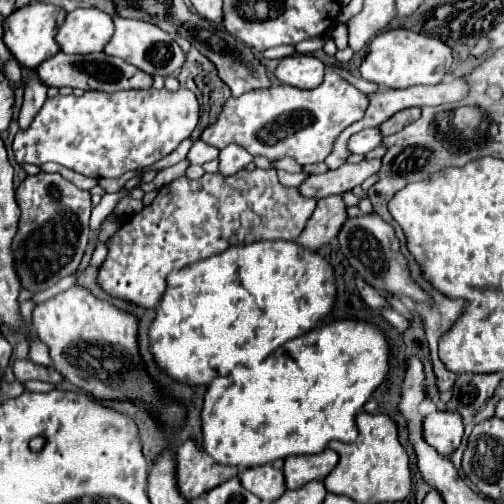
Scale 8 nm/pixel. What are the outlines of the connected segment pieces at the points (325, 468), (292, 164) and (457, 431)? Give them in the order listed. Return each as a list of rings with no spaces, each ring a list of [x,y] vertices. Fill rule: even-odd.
[[[324,449],[316,455],[292,455],[284,461],[284,479],[288,489],[300,489],[310,481],[324,481],[324,477],[336,467],[338,455],[332,449]]]
[[[285,156],[279,160],[274,160],[273,165],[277,170],[284,170],[291,173],[298,173],[303,171],[302,166],[289,156]]]
[[[436,411],[428,415],[422,425],[424,441],[444,457],[452,455],[452,451],[458,449],[462,441],[462,433],[464,433],[464,425],[458,413]]]

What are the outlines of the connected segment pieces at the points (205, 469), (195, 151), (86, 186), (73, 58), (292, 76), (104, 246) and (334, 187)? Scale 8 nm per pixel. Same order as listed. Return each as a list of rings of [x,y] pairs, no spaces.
[[[188,439],[178,447],[176,461],[178,487],[186,499],[194,499],[238,475],[238,467],[216,463],[194,439]]]
[[[198,141],[198,143],[192,145],[192,149],[190,149],[190,153],[188,153],[186,159],[188,159],[192,165],[204,165],[206,161],[218,159],[218,153],[220,153],[218,147],[208,145],[208,143],[204,143],[204,141]]]
[[[75,173],[71,176],[70,181],[83,190],[90,190],[98,184],[97,179],[86,177],[80,173]]]
[[[56,53],[54,57],[46,59],[38,69],[36,69],[40,81],[46,87],[72,87],[72,89],[92,89],[92,91],[106,91],[106,93],[116,93],[116,91],[128,91],[128,89],[142,89],[152,85],[152,77],[134,65],[110,57],[106,53],[92,53],[92,55],[66,55],[66,53]]]
[[[296,53],[292,57],[284,57],[276,67],[274,75],[284,85],[314,89],[324,81],[324,71],[326,71],[326,65],[322,59],[314,55]]]
[[[112,237],[110,239],[106,239],[106,241],[102,241],[98,247],[96,247],[96,251],[94,251],[94,255],[92,255],[92,261],[90,261],[90,265],[102,265],[104,263],[104,259],[106,259],[106,255],[108,255],[108,245],[110,245],[110,241],[112,241]]]
[[[362,159],[360,163],[346,163],[334,171],[326,171],[322,175],[310,175],[298,189],[304,197],[328,197],[352,191],[362,185],[370,175],[380,171],[382,159]]]

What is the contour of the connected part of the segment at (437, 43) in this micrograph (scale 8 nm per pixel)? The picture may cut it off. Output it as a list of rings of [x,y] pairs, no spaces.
[[[392,29],[376,35],[368,45],[368,55],[360,65],[366,81],[388,89],[406,89],[414,85],[436,85],[452,65],[452,49],[440,39],[426,37],[408,29]]]

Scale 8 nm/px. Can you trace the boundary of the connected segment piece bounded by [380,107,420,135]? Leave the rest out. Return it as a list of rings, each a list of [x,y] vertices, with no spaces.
[[[410,107],[410,109],[398,111],[396,115],[392,115],[388,121],[384,121],[380,125],[380,131],[382,131],[382,135],[392,135],[396,131],[402,131],[406,125],[414,123],[418,117],[420,117],[420,107]]]

